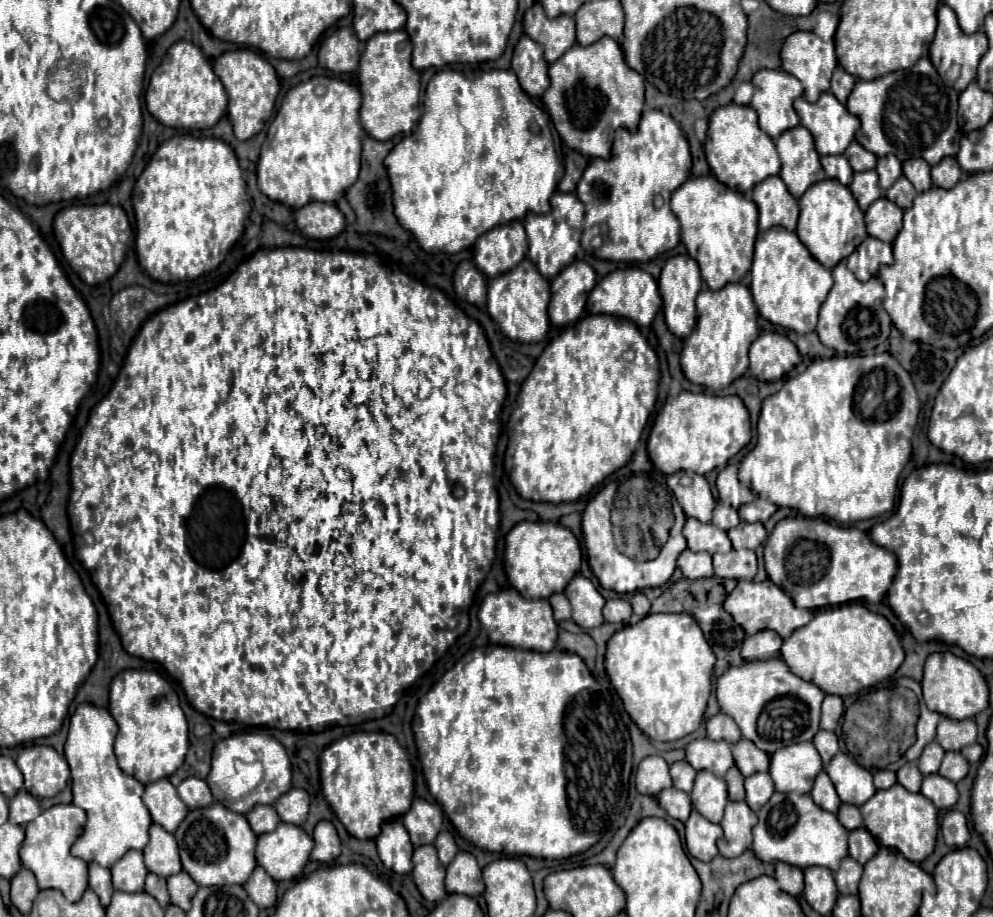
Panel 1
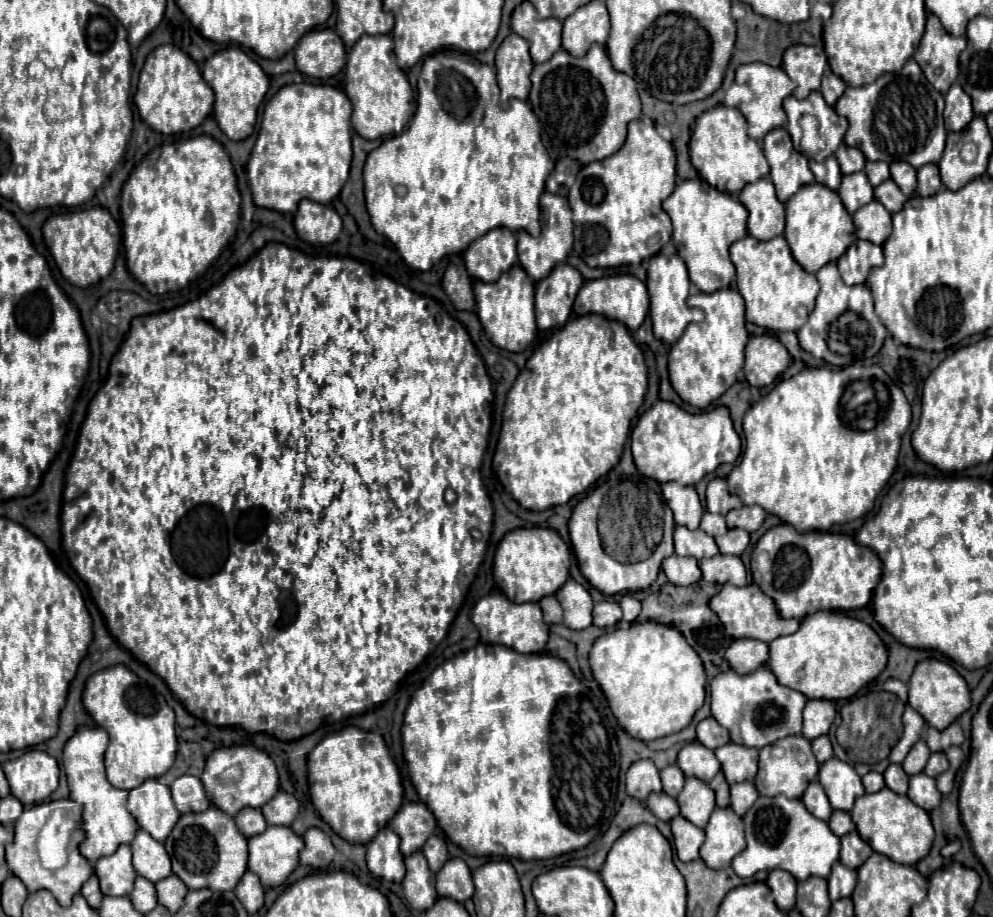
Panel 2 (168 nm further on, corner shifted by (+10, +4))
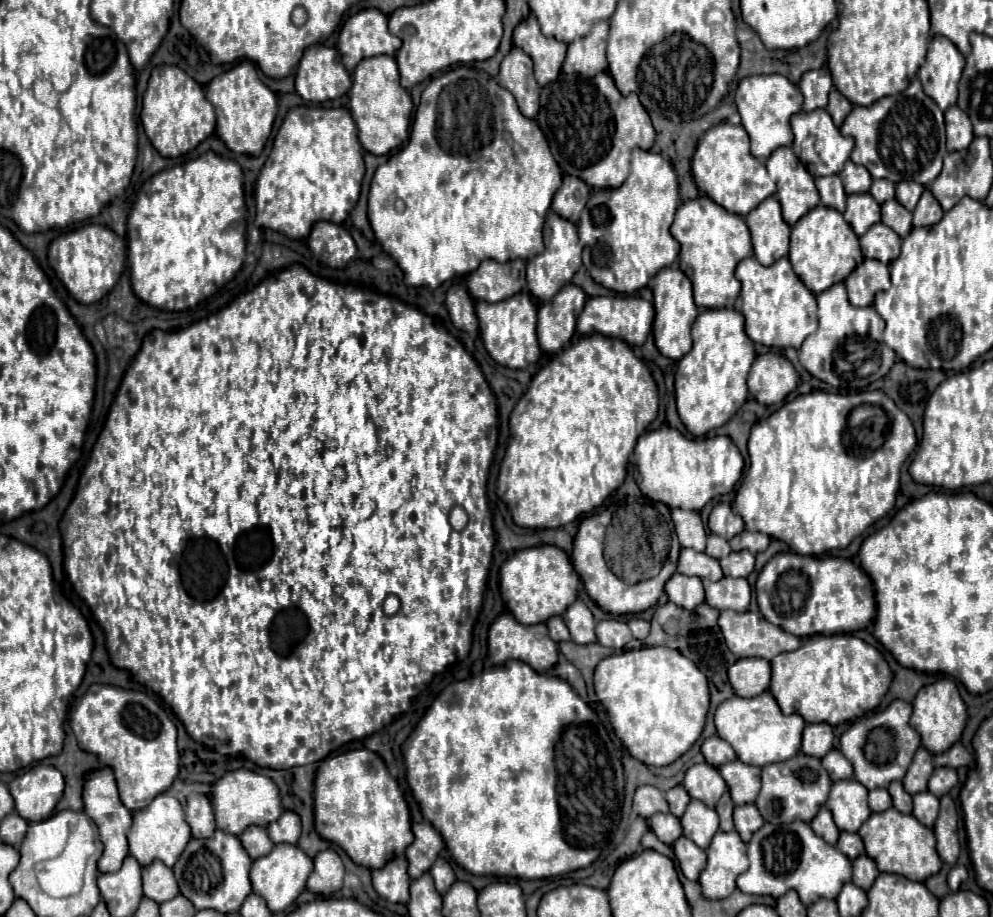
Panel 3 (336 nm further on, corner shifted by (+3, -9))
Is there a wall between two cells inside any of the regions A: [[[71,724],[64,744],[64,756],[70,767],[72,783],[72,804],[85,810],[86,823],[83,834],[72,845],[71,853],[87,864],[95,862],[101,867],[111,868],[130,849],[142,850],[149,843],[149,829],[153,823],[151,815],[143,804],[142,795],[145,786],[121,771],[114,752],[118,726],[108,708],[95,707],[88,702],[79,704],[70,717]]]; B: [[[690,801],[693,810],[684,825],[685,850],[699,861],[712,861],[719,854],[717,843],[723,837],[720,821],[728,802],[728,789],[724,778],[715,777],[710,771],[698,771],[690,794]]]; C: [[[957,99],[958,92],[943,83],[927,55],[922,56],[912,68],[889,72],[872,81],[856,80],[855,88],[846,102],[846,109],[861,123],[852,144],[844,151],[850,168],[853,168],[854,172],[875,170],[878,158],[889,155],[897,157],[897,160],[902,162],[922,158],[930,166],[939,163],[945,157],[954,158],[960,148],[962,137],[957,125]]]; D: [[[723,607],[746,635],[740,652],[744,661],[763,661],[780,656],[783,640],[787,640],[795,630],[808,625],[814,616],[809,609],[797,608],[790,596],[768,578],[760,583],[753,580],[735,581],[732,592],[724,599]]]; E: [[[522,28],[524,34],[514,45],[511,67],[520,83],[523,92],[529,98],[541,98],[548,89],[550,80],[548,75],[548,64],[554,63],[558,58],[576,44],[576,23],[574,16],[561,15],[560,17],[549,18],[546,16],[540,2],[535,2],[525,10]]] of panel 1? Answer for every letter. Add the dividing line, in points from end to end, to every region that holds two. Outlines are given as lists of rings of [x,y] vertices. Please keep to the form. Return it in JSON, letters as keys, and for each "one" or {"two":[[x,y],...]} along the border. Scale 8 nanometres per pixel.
{"A":"one","B":{"two":[[693,809],[706,819],[719,824]]},"C":{"two":[[854,140],[866,148],[878,157]]},"D":{"two":[[746,636],[769,629],[784,639]]},"E":{"two":[[524,34],[535,40],[542,47],[543,57],[548,63]]}}

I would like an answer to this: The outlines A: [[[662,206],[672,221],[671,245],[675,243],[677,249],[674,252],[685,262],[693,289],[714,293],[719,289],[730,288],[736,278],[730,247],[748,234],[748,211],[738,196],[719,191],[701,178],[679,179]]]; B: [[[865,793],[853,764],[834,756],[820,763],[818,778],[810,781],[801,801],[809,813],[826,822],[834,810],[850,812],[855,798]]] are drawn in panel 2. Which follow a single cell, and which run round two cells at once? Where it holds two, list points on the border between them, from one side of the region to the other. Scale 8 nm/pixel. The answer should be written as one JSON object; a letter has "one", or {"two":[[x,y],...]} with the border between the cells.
{"A":"one","B":{"two":[[817,778],[830,806],[834,809]]}}

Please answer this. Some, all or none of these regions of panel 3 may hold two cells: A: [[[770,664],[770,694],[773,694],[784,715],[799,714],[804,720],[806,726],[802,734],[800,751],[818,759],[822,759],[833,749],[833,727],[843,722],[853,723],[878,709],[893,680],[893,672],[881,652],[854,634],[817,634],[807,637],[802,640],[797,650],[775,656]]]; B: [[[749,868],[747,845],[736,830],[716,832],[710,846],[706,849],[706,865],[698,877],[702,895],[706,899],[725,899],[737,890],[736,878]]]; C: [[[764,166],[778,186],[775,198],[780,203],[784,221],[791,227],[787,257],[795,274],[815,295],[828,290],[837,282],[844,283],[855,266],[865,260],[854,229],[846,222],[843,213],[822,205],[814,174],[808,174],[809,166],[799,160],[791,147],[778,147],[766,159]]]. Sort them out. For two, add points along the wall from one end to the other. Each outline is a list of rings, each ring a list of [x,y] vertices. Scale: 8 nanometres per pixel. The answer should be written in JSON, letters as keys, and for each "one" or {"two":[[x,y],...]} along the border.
{"A":{"two":[[806,725],[808,723],[825,722],[833,726]]},"B":"one","C":{"two":[[820,203],[812,207],[791,227]]}}

